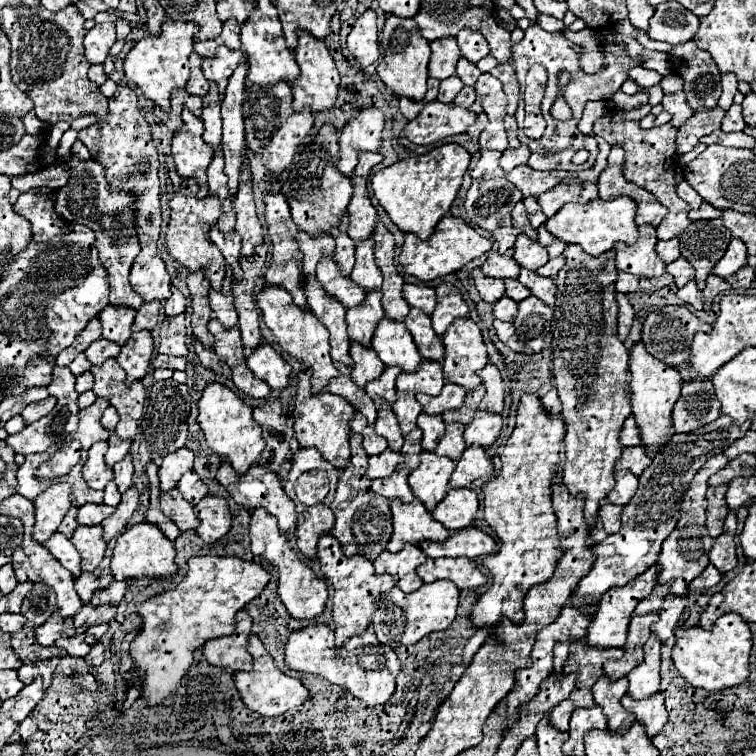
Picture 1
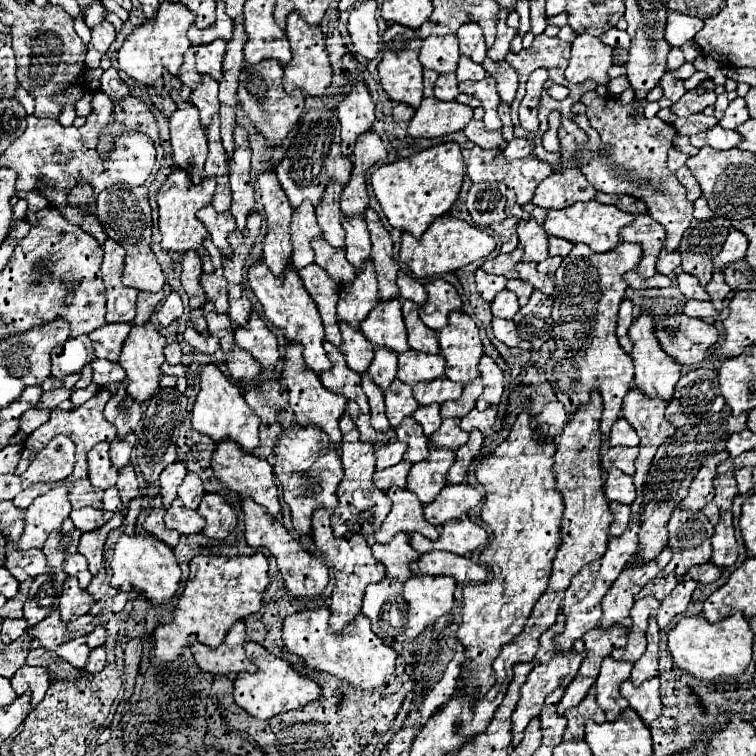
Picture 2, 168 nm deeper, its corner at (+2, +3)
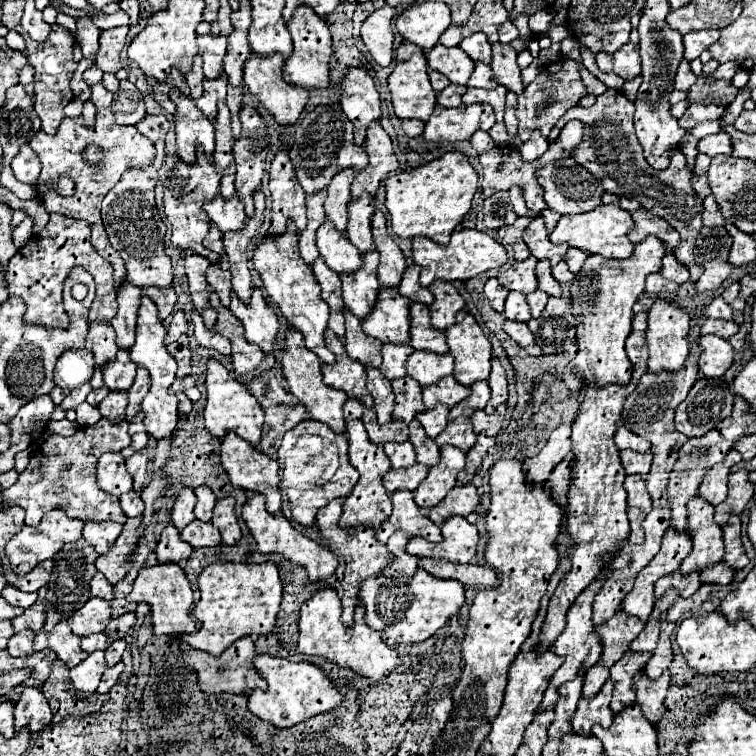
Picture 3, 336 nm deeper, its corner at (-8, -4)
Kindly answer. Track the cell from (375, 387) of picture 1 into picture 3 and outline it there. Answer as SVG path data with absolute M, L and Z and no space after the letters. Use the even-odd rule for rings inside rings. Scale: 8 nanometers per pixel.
M385 344L381 354L383 354L383 364L381 364L381 374L387 376L389 380L403 378L405 374L405 362L409 354L413 352L411 346L395 346L395 344Z

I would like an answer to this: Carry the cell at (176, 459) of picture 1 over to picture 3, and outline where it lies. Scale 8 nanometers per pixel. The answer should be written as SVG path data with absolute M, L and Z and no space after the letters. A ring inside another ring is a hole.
M189 486L181 488L181 492L175 496L175 504L173 504L173 510L171 510L171 520L173 520L175 528L183 530L183 526L187 526L195 518L193 506L195 506L193 488L189 488Z

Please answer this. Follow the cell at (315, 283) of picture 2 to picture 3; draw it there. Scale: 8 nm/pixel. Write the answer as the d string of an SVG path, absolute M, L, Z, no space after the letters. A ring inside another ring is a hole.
M317 258L313 264L315 278L321 284L321 298L329 304L331 308L331 318L329 318L329 328L337 334L339 340L343 340L345 334L345 322L343 322L343 298L341 298L341 278L333 270L327 268L323 258Z

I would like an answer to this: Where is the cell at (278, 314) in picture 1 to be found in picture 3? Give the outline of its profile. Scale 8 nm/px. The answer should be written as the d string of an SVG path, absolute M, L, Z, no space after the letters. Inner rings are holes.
M287 226L285 234L277 238L265 238L253 252L253 266L259 272L263 286L271 298L271 302L281 310L285 320L303 334L305 346L319 356L323 364L335 364L335 354L327 350L325 346L325 330L329 320L329 306L319 296L321 288L317 278L313 276L313 270L303 262L299 256L299 244L297 244L297 232L295 226Z

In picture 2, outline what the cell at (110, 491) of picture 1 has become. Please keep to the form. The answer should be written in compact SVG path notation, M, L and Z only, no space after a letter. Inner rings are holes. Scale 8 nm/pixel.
M117 487L105 489L105 495L103 495L103 509L113 511L113 513L123 509L123 503L121 503L121 499L119 499L119 495L117 495Z

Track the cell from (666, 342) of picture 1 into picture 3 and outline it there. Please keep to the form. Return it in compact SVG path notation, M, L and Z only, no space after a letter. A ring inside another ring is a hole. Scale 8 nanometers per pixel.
M713 334L699 336L697 344L703 348L699 356L699 372L705 374L705 378L723 376L733 362L733 346L723 338L715 338Z

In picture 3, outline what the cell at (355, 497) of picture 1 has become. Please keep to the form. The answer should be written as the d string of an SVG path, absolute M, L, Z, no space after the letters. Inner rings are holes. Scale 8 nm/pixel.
M349 398L347 404L343 406L343 412L345 412L345 424L347 424L347 434L349 434L349 462L357 468L357 472L361 474L359 476L359 482L355 484L351 496L345 500L343 504L343 514L341 514L341 526L343 530L353 530L353 528L379 528L387 516L391 516L391 498L387 494L387 490L383 488L383 474L389 472L389 458L387 454L383 452L383 446L381 444L373 444L365 432L365 426L363 426L363 420L361 420L361 414L363 414L363 404Z

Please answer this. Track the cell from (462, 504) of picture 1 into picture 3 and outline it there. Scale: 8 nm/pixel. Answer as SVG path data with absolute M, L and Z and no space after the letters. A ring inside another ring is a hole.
M459 484L437 506L429 510L429 518L433 524L443 526L443 522L451 516L467 518L471 512L475 512L477 504L479 504L477 488L473 484Z

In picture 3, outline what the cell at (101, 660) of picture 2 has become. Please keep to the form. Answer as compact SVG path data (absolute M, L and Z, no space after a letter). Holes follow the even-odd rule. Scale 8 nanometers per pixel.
M119 662L119 664L115 664L113 668L107 668L107 670L105 670L105 674L103 674L103 678L101 678L101 684L99 684L99 692L107 692L107 690L117 682L117 678L119 678L119 674L121 674L121 668L123 668L123 664Z

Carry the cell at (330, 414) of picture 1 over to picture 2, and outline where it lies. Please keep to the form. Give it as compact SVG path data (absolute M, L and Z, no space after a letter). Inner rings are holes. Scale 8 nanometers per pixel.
M291 343L291 345L287 347L287 353L285 353L285 357L283 357L283 373L281 373L281 377L283 377L285 383L287 383L289 405L291 405L291 409L295 411L297 423L299 423L301 427L307 427L307 425L311 425L311 423L317 425L317 427L321 427L321 429L329 435L331 443L333 443L335 447L339 447L339 443L341 443L339 419L341 419L341 415L343 415L343 411L345 411L347 399L345 399L343 395L337 395L337 393L327 391L327 389L323 387L323 383L319 381L319 377L313 375L313 371L311 371L311 369L305 365L305 361L303 361L303 347L301 347L301 343Z

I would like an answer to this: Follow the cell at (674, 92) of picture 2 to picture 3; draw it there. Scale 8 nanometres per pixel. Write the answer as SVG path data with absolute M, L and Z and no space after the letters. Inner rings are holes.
M683 58L681 64L679 64L679 70L677 70L677 76L675 76L675 90L687 92L695 84L695 80L697 80L697 76L691 72L689 60Z

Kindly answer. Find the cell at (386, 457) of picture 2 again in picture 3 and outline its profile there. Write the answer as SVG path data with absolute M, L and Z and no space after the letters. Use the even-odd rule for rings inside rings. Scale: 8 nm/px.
M387 442L385 444L385 454L391 460L391 468L409 468L415 464L415 448L411 442Z

